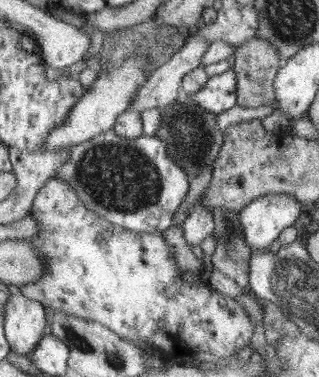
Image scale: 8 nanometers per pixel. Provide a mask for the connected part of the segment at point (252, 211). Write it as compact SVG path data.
M272 194L261 196L243 208L240 213L245 239L252 249L260 252L277 246L281 231L293 226L303 211L303 202L291 195Z

